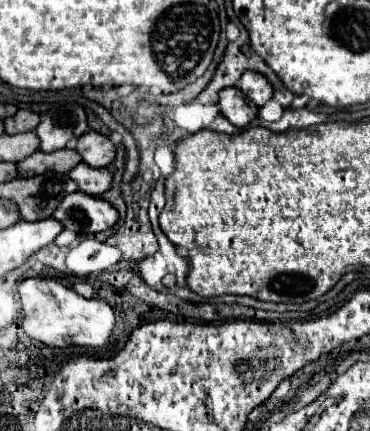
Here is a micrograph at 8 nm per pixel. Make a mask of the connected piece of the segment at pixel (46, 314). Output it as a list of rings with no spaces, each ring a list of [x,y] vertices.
[[[26,278],[18,286],[20,302],[22,302],[22,328],[24,332],[46,344],[56,348],[68,348],[68,346],[90,346],[100,348],[108,344],[108,338],[114,328],[114,312],[110,304],[104,300],[88,300],[80,294],[76,294],[72,288],[52,280],[52,278]]]

